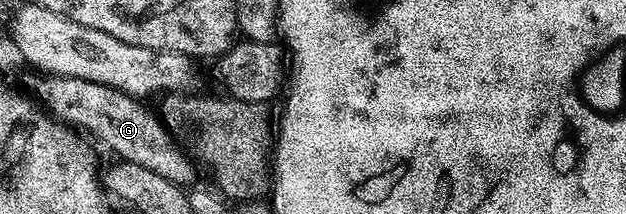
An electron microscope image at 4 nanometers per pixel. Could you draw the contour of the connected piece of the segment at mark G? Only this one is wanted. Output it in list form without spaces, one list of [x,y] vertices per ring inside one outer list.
[[[54,73],[37,75],[33,81],[33,93],[32,96],[40,102],[43,109],[45,104],[44,112],[48,116],[74,130],[86,129],[114,153],[114,158],[147,167],[180,187],[188,186],[186,184],[192,179],[194,162],[171,140],[160,116],[154,110],[152,113],[133,94],[103,83]]]

